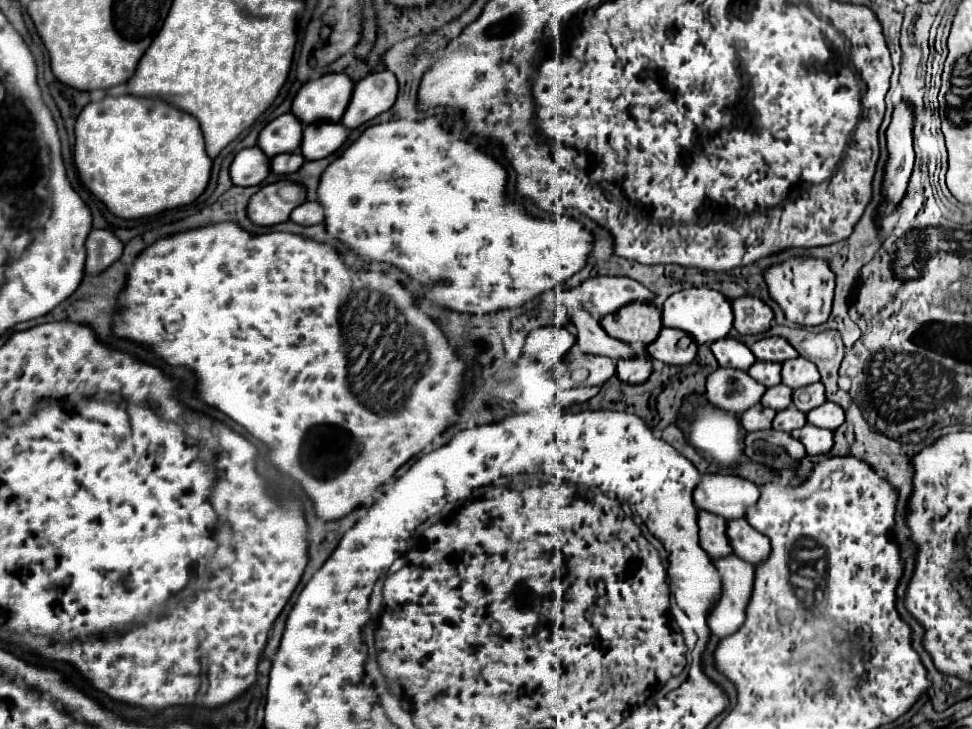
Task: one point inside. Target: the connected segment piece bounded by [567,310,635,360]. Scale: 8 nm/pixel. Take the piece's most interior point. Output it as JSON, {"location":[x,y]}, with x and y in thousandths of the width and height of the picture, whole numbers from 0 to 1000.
{"location":[608,464]}

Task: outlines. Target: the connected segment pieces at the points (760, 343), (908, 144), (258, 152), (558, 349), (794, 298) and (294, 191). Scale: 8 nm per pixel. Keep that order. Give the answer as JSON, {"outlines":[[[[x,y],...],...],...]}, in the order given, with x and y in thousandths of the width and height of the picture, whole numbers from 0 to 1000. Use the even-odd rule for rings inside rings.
{"outlines":[[[[791,461],[791,464],[783,464],[773,475],[773,483],[777,486],[779,494],[789,494],[789,497],[808,497],[812,491],[820,491],[822,486],[818,483],[818,477],[801,461]]],[[[927,137],[917,159],[917,170],[913,176],[913,203],[915,203],[915,222],[910,230],[910,250],[908,266],[913,280],[906,285],[906,296],[915,294],[925,274],[931,269],[933,250],[939,233],[939,145],[933,137]]],[[[266,200],[250,203],[238,225],[238,247],[246,255],[264,255],[279,236],[279,219]]],[[[561,447],[548,453],[538,475],[538,491],[555,497],[559,494],[559,502],[567,505],[571,502],[592,472],[592,461],[585,458],[581,450],[573,447]]],[[[814,354],[806,362],[789,368],[787,387],[793,409],[803,420],[810,439],[824,447],[841,447],[851,439],[859,401],[859,379],[855,368],[851,368],[851,359],[838,354]]],[[[287,247],[277,255],[271,255],[258,272],[258,285],[254,285],[254,291],[258,291],[258,302],[262,302],[262,307],[281,310],[297,302],[297,294],[301,291],[301,285],[306,285],[312,277],[314,277],[314,258],[311,263],[310,252]],[[292,267],[299,269],[299,273]]]]}

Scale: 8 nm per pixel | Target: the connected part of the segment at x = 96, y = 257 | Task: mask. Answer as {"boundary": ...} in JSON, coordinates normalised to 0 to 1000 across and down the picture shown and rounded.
{"boundary":[[[96,316],[90,326],[90,376],[112,368],[127,348],[127,332],[114,316]]]}

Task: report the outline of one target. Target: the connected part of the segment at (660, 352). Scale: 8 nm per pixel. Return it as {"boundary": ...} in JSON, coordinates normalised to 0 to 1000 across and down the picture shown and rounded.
{"boundary":[[[682,450],[666,475],[666,483],[670,491],[680,494],[684,499],[709,499],[717,488],[717,472],[715,466],[707,477],[699,477],[699,466],[705,464],[707,455],[699,455],[694,450]]]}

